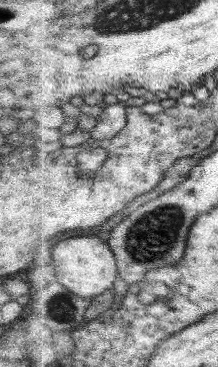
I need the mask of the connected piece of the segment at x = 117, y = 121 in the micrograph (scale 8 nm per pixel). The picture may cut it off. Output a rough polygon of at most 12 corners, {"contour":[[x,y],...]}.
{"contour":[[110,99],[91,137],[118,137],[129,126],[125,101]]}

